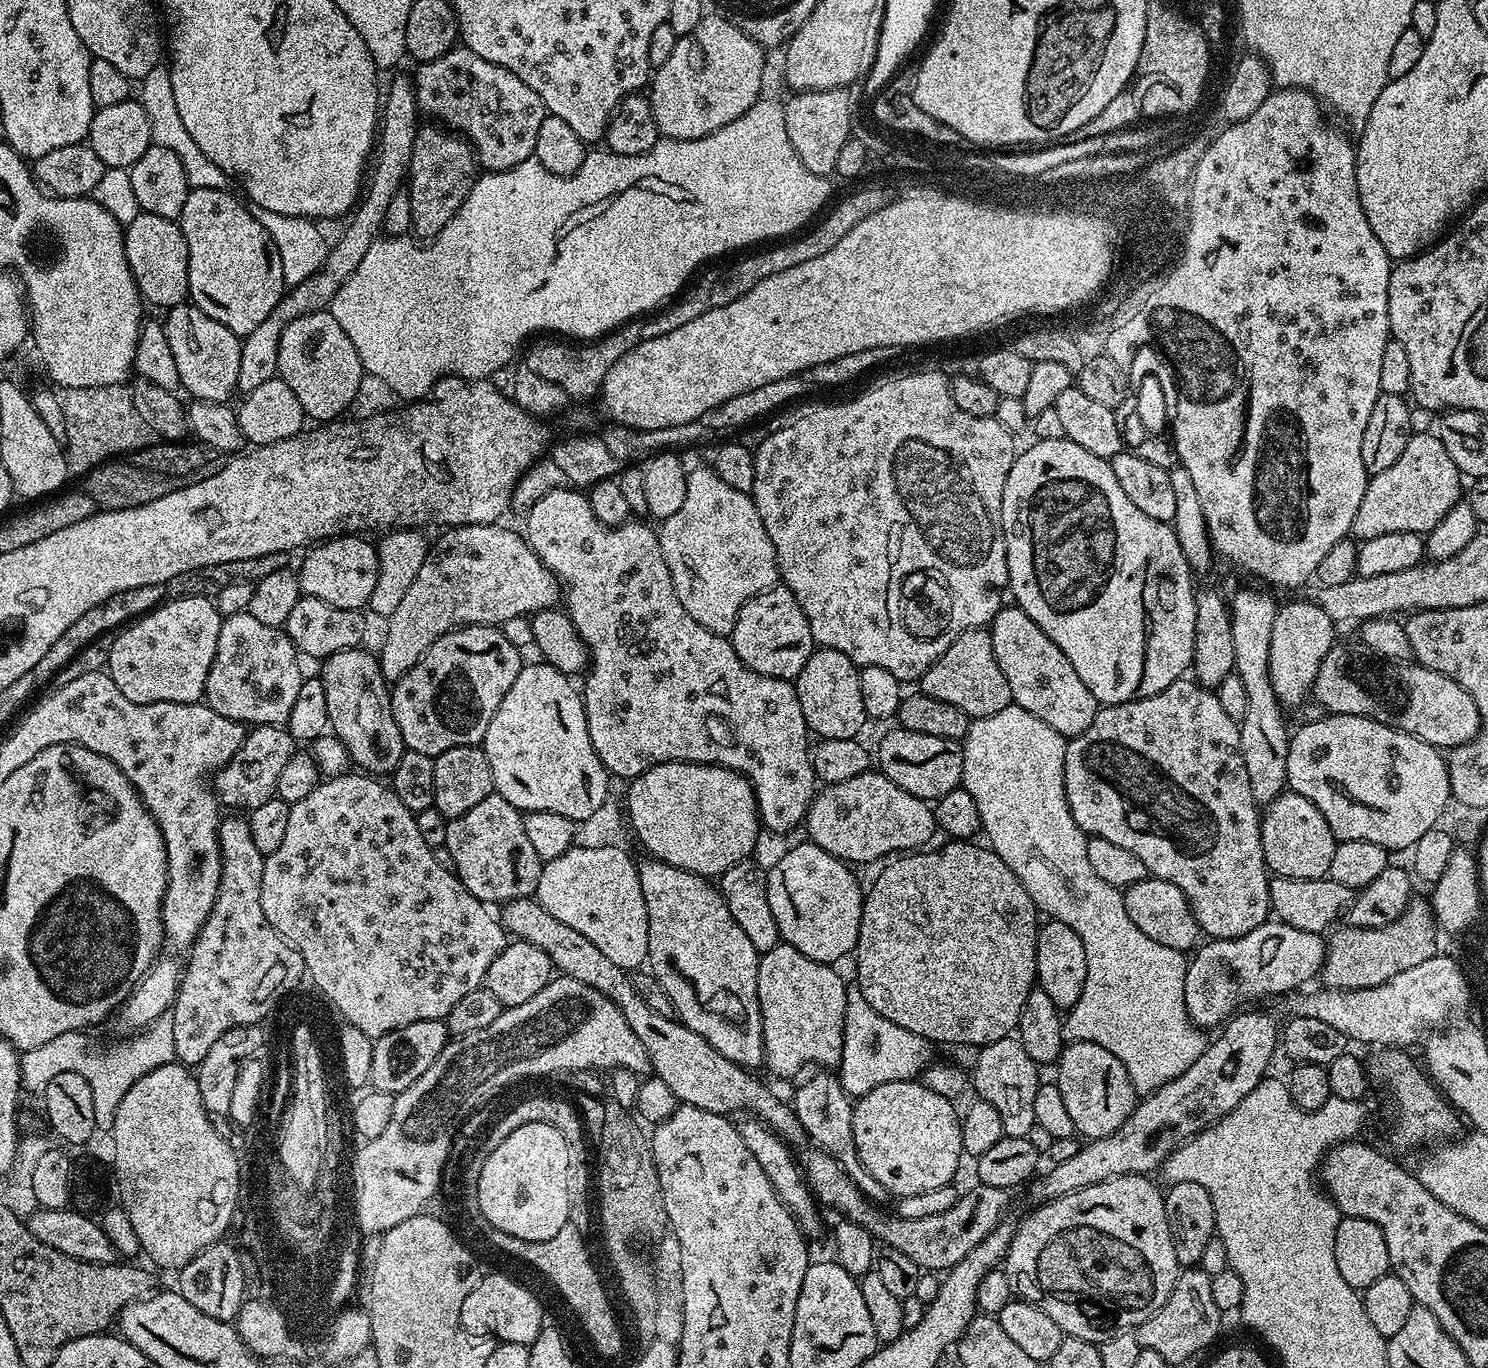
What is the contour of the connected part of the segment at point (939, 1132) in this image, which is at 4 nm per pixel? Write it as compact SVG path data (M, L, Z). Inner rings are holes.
M919 1079L886 1082L882 1086L874 1086L870 1094L859 1097L853 1110L853 1134L857 1143L858 1158L866 1168L882 1184L892 1192L893 1197L926 1194L926 1190L938 1190L938 1186L946 1186L957 1178L960 1160L964 1156L962 1134L960 1133L961 1117L949 1097L934 1094Z

